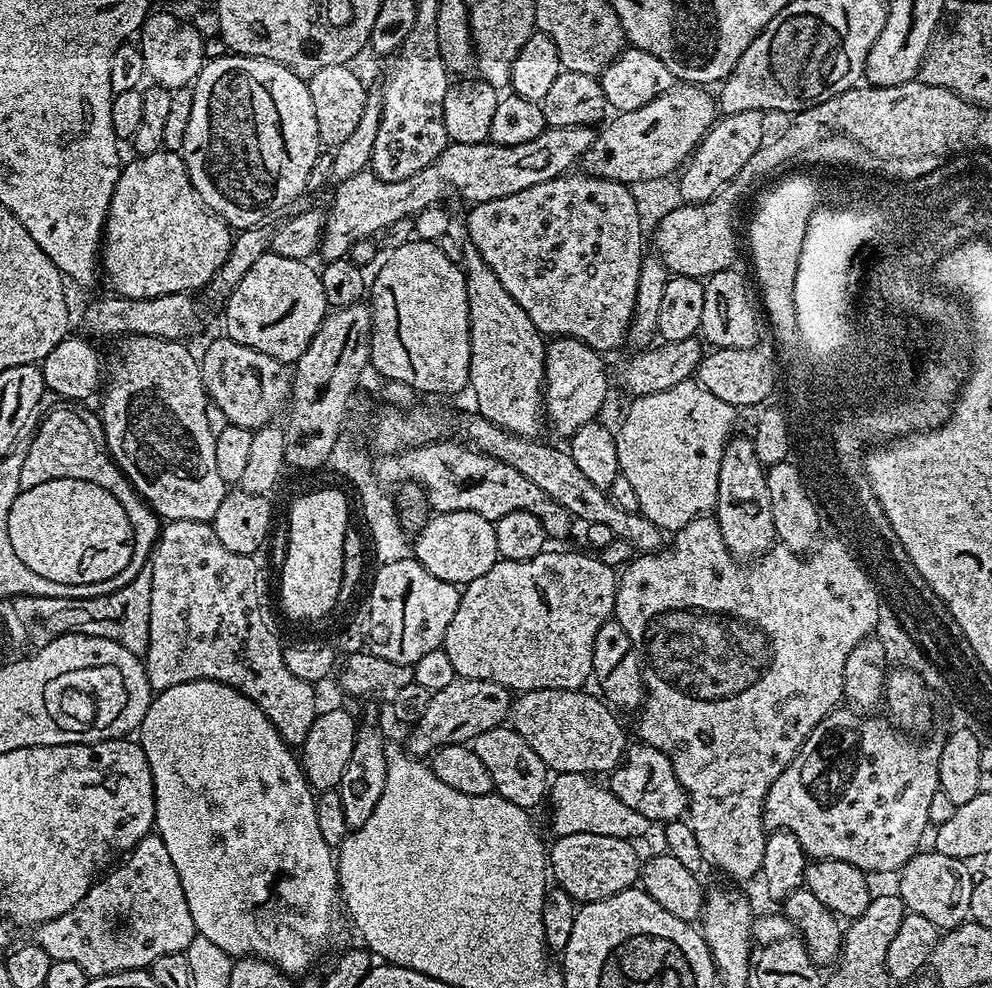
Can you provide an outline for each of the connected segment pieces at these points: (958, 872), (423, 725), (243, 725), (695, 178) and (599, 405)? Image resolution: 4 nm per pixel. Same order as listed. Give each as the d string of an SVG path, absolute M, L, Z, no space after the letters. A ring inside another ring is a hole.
M921 850L906 862L906 866L898 873L900 888L898 894L902 898L905 909L914 914L922 914L922 918L934 922L941 930L957 928L969 919L970 894L974 883L974 875L965 861L950 858L935 850Z
M457 678L450 682L450 686L432 693L426 714L422 714L422 718L411 725L407 751L417 758L428 758L442 746L468 744L478 738L478 734L486 734L486 730L501 727L509 719L513 699L513 693L498 686L498 682Z
M212 680L182 682L181 685L157 691L146 710L144 721L140 723L138 743L146 754L154 782L154 832L162 838L162 842L166 842L170 862L174 862L174 870L178 870L182 894L186 894L186 906L190 906L190 918L194 918L197 933L210 938L214 945L233 958L259 956L268 960L276 956L276 952L288 952L288 940L280 936L280 932L288 932L288 912L300 912L300 900L312 900L312 904L308 904L308 912L320 912L320 896L338 896L336 856L326 838L322 838L322 830L318 830L316 796L300 768L297 753L280 737L278 730L274 730L270 718L262 714L260 707L250 702L250 698L222 682Z
M746 110L742 114L721 115L716 123L708 129L708 133L700 139L700 144L692 151L683 165L680 176L680 197L686 204L701 204L711 200L717 192L728 183L750 162L751 156L766 143L764 136L765 113Z
M568 336L553 339L544 349L544 414L547 423L563 438L571 438L578 426L597 419L604 408L608 396L608 372L604 369L605 357L581 340L571 340Z

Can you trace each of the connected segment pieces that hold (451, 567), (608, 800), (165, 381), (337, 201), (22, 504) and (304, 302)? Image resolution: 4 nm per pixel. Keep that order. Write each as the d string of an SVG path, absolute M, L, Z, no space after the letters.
M470 510L429 515L419 532L415 533L414 540L416 561L426 570L430 570L434 578L442 578L442 582L457 586L474 582L474 578L482 578L482 574L486 574L486 570L490 570L490 566L494 566L501 559L495 523Z
M562 772L553 777L548 798L550 804L552 800L552 828L556 836L590 833L633 841L649 832L652 822L644 814L631 810L605 785L590 780L593 779L580 772Z
M129 336L127 338L121 339L119 341L120 349L117 350L116 353L112 356L112 369L107 369L106 372L106 383L102 388L102 396L104 392L104 401L100 404L100 416L104 419L104 436L102 432L102 440L106 445L107 451L110 453L113 460L116 461L118 467L126 473L128 476L128 481L131 482L133 486L135 486L136 491L140 493L141 496L147 500L148 504L152 508L153 512L156 513L157 516L163 518L165 521L169 520L203 520L205 522L211 522L216 515L218 514L218 506L222 506L222 498L224 497L226 486L222 482L222 478L218 478L218 465L214 459L214 442L216 441L216 435L210 432L209 423L206 422L206 408L210 403L208 399L208 391L204 389L204 383L202 382L202 374L200 373L200 362L197 356L197 353L194 351L191 352L188 349L189 345L187 343L181 342L179 340L167 340L166 338L150 338L149 336Z
M558 126L545 127L538 138L530 138L530 142L518 142L518 146L502 146L491 142L449 142L435 164L418 170L418 174L410 174L410 178L402 178L402 182L382 182L382 178L375 176L371 170L354 174L335 185L337 188L332 196L332 209L327 209L324 236L320 239L319 259L322 258L324 262L345 259L359 240L375 237L375 232L407 216L415 218L432 205L439 205L448 188L453 188L462 199L468 200L469 205L473 205L518 194L518 190L538 186L538 182L550 182L565 175L579 163L590 148L590 142L594 142L596 134L597 129L592 126Z
M63 476L25 487L14 498L14 506L10 506L8 529L14 554L18 554L18 558L30 566L30 570L53 582L79 585L104 580L112 582L123 569L132 568L134 564L134 533L130 518L126 518L122 502L94 482Z
M269 250L255 262L246 276L238 282L226 296L228 305L224 308L224 328L227 339L238 342L242 346L250 346L254 350L262 350L262 354L270 354L270 358L278 358L283 364L291 365L310 346L314 334L320 329L324 317L328 315L330 306L326 302L326 294L322 294L322 282L319 271L306 260L282 258Z

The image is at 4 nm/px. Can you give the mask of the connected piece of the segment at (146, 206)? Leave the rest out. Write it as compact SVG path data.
M161 150L136 156L121 167L110 200L102 237L102 276L108 279L112 287L109 289L115 295L126 298L158 298L162 294L179 292L192 294L195 288L211 285L231 252L233 237L233 229L222 217L211 212L194 190L181 153Z

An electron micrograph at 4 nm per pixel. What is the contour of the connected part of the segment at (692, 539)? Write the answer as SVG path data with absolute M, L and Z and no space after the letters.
M705 514L694 518L686 526L682 526L671 537L670 546L665 546L659 552L646 552L637 555L628 561L626 567L619 573L618 583L616 585L616 610L614 618L622 626L622 630L626 630L626 634L630 634L630 642L634 646L634 650L640 659L640 669L642 670L642 678L644 679L644 691L646 693L642 707L639 709L640 725L637 726L636 732L643 743L654 746L658 750L662 750L662 754L666 754L670 758L670 762L674 766L674 774L678 778L678 782L682 786L682 790L688 796L688 807L686 809L686 819L688 824L694 830L694 838L698 838L698 850L702 850L705 865L717 868L720 872L725 872L732 880L752 880L760 876L760 867L762 866L762 858L766 850L766 829L764 826L764 799L770 790L770 786L774 782L774 778L778 778L778 774L782 774L782 770L786 770L786 766L790 766L790 762L798 754L798 750L802 746L802 742L806 742L806 738L810 734L810 730L814 730L814 726L818 726L818 722L822 722L822 718L826 718L841 703L843 692L843 667L846 664L846 658L850 652L863 640L871 637L876 632L876 623L880 620L880 606L882 608L882 596L878 591L872 577L865 569L854 566L853 559L846 554L845 545L840 542L824 542L819 545L807 558L801 558L795 552L780 550L777 556L773 554L765 554L751 562L737 560L730 554L730 550L726 546L726 542L722 542L722 530L718 530L718 522L715 515Z

